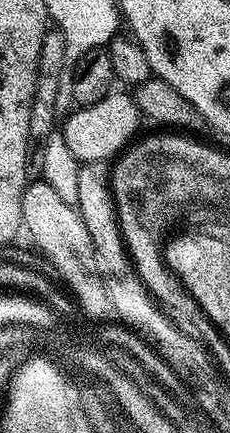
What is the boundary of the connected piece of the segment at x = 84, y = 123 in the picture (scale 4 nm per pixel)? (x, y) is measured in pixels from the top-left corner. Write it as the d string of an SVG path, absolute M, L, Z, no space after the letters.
M113 89L101 101L72 110L63 121L64 125L62 122L61 132L65 143L80 164L103 163L111 158L114 160L140 134L141 116L134 94L119 90L123 89Z

